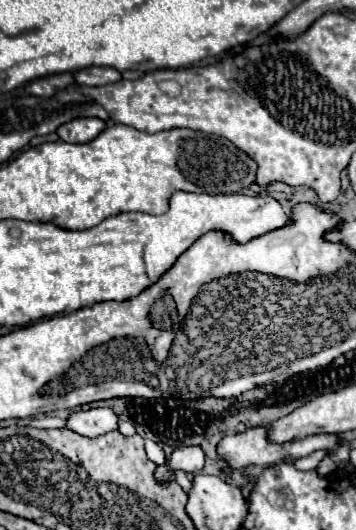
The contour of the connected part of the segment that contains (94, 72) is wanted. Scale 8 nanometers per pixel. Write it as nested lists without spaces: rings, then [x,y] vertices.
[[[90,66],[90,68],[82,68],[78,72],[74,72],[74,82],[84,84],[84,86],[104,86],[110,82],[120,80],[120,72],[114,68],[98,68],[98,66]]]

